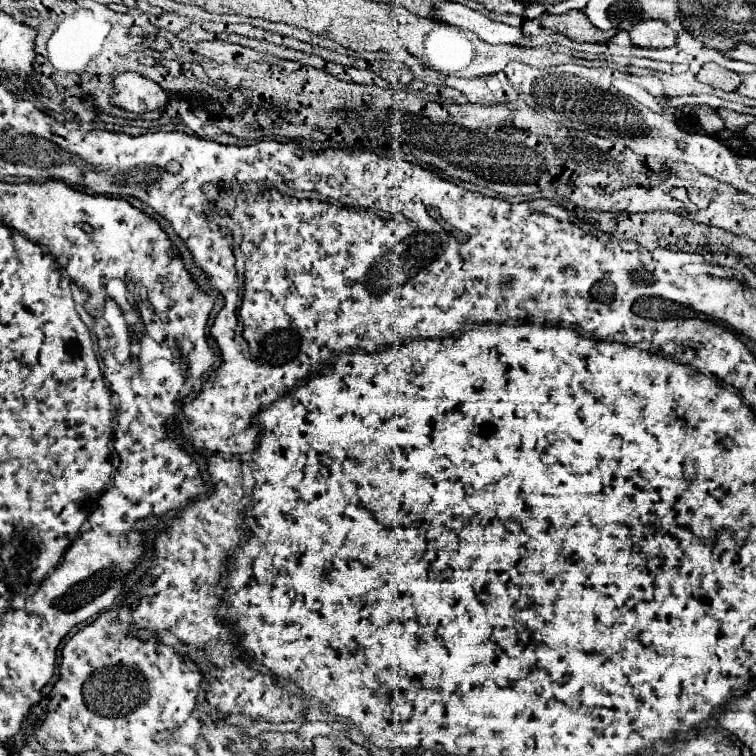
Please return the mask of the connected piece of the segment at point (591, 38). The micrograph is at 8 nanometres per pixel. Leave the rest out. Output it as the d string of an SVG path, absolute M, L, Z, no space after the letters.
M571 10L571 12L561 14L561 16L543 16L541 24L545 28L551 28L553 32L567 36L569 40L575 40L575 42L603 44L603 42L609 42L617 34L613 30L605 32L605 30L595 28L581 10Z

